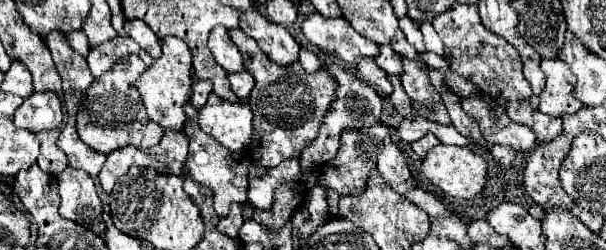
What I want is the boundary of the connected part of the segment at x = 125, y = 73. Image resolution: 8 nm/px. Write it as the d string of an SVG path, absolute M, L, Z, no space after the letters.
M130 54L122 62L118 62L110 72L106 72L102 78L92 82L92 86L86 92L88 98L82 98L82 106L78 108L76 114L76 130L86 146L102 154L108 154L124 146L150 150L162 140L164 130L148 118L142 98L136 90L136 80L144 70L146 66L140 60L140 56Z

